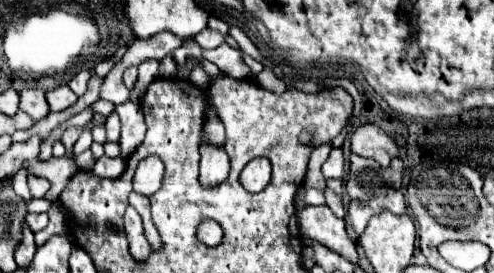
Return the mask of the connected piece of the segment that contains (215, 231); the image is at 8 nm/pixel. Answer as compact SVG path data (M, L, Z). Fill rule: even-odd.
M205 220L203 226L199 226L197 238L207 246L217 246L221 242L221 238L223 238L223 228L213 220Z

